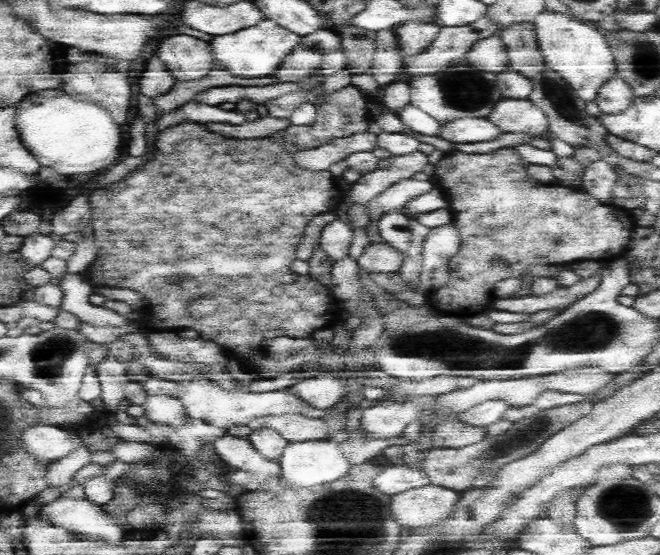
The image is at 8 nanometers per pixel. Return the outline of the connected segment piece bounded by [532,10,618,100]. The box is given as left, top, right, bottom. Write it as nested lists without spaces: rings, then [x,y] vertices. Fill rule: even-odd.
[[[546,10],[540,12],[532,20],[532,24],[536,30],[538,48],[546,60],[546,66],[550,70],[560,72],[574,86],[574,90],[580,98],[596,100],[598,90],[604,86],[604,82],[610,80],[618,72],[614,50],[610,48],[608,40],[604,40],[604,34],[566,14],[546,12]]]

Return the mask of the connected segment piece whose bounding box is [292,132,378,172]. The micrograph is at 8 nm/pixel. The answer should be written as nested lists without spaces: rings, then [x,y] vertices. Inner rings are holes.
[[[360,132],[346,138],[336,138],[320,148],[292,152],[292,158],[300,170],[328,172],[334,162],[346,160],[354,152],[372,152],[376,150],[376,146],[378,146],[378,134]]]

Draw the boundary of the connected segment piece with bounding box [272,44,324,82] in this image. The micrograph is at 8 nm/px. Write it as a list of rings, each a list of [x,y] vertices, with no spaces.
[[[298,44],[292,54],[288,54],[288,58],[280,64],[280,68],[272,74],[274,80],[278,82],[290,82],[290,80],[302,80],[304,76],[310,76],[314,70],[322,68],[322,56],[320,52],[306,48],[302,44]]]

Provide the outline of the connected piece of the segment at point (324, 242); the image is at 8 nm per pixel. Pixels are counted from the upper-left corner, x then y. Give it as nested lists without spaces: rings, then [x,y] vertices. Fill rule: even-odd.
[[[334,220],[332,224],[328,224],[324,228],[322,238],[320,238],[320,246],[330,260],[340,262],[350,256],[350,244],[352,244],[350,232],[352,230],[342,220]]]

